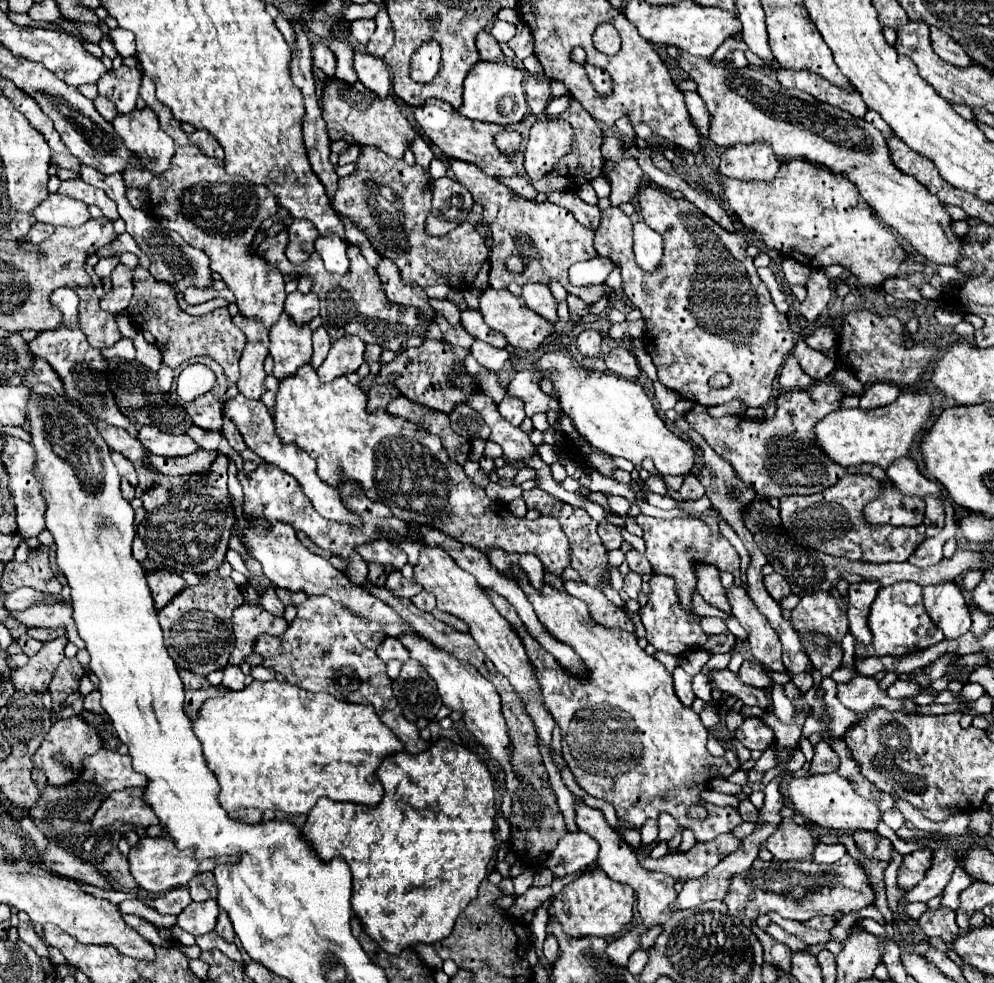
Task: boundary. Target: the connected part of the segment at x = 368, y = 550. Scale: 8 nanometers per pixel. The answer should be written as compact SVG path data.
M372 540L364 546L356 546L356 552L366 560L366 562L380 562L380 564L394 564L394 570L400 570L406 564L404 552L400 552L394 544L388 540Z

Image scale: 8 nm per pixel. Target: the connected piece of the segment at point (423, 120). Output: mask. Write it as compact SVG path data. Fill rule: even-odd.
M428 98L424 102L424 106L412 106L412 114L418 122L418 126L422 128L422 132L450 158L458 158L458 160L464 160L464 162L472 162L472 164L478 164L480 170L484 170L486 174L490 176L496 176L496 178L504 178L504 176L512 176L512 174L524 174L524 168L522 168L522 162L524 162L524 156L522 152L510 160L506 158L504 154L498 152L496 144L494 144L494 136L500 132L500 130L516 130L524 136L524 142L526 142L526 120L520 122L520 124L514 124L514 126L498 126L498 124L484 124L484 122L476 122L476 120L468 120L464 118L458 110L454 110L450 104L442 102L442 100L436 100L436 98Z

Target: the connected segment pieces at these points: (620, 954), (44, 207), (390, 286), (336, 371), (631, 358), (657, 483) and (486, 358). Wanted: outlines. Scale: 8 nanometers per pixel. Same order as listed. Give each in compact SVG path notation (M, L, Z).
M638 926L638 928L632 930L630 934L620 936L620 938L616 938L616 940L612 940L612 942L608 944L608 950L606 950L606 952L608 952L610 960L612 960L616 966L626 966L626 964L628 964L628 958L630 958L630 954L636 950L638 938L640 938L642 932L646 932L644 926Z
M50 194L48 200L44 200L40 208L36 208L32 214L36 216L38 222L66 228L76 228L90 220L90 212L84 202L72 200L62 194Z
M384 256L380 258L376 272L382 280L382 286L384 286L388 300L396 302L396 304L410 304L410 306L418 304L418 308L422 310L422 320L428 324L426 338L442 338L438 326L432 322L432 306L428 304L428 296L426 296L424 288L416 288L416 286L404 282L396 264L392 264L392 260L388 260Z
M344 336L336 340L328 352L328 358L318 370L322 382L332 382L340 376L356 372L364 362L364 342L358 336Z
M622 346L614 348L614 350L606 356L606 366L608 366L608 370L610 370L612 374L622 376L622 378L628 378L628 380L634 380L634 378L640 376L640 368L638 368L636 356L634 356L630 350L622 348Z
M650 476L648 480L644 480L646 488L654 494L660 494L660 496L668 496L668 490L664 488L664 482L662 482L662 476Z
M474 340L474 344L472 344L472 354L474 354L474 358L480 362L480 366L484 366L484 368L490 370L490 372L498 372L498 370L502 368L502 364L510 358L510 352L508 352L508 350L492 348L490 344L480 342L480 340Z

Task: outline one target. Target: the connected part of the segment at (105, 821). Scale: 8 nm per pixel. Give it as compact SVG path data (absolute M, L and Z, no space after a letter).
M126 788L108 794L104 804L92 818L92 828L106 828L116 820L122 820L126 824L140 824L146 828L152 824L160 824L152 808L144 804L144 788Z

